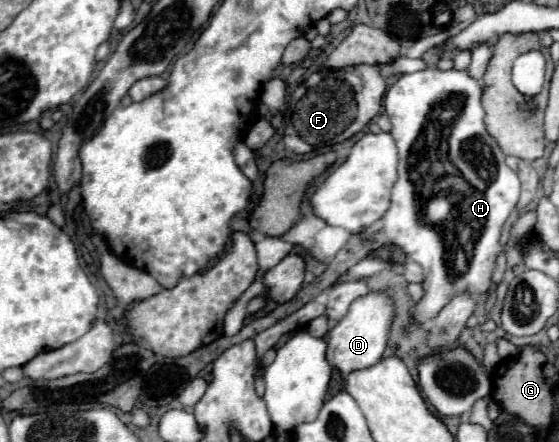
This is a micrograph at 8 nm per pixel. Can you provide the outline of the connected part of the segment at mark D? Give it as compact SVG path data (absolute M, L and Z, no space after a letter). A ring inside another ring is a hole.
M369 292L361 298L357 298L349 312L345 314L343 320L329 332L329 350L327 350L327 360L345 376L353 370L369 368L377 364L387 348L389 340L389 326L391 320L395 318L395 304L389 292Z

